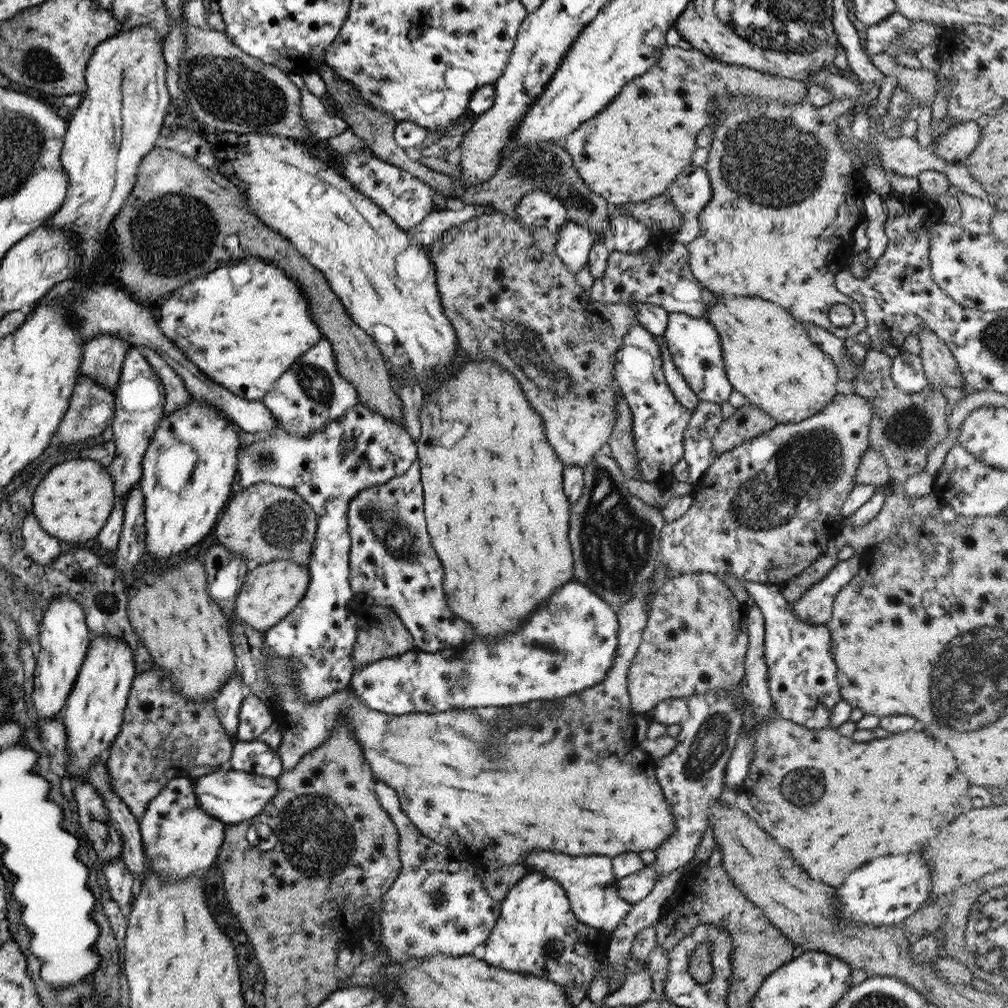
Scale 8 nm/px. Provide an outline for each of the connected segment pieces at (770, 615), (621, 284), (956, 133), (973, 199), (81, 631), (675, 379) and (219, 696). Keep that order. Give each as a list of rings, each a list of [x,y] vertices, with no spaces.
[[[739,579],[739,584],[753,597],[764,620],[763,661],[767,665],[767,690],[776,715],[807,729],[827,727],[831,709],[840,701],[835,682],[837,666],[829,650],[831,636],[827,626],[799,620],[777,585],[743,579]]]
[[[669,233],[653,235],[649,245],[646,248],[641,248],[641,252],[637,252],[637,254],[625,254],[613,250],[608,254],[605,272],[599,278],[592,280],[590,290],[593,302],[619,304],[619,302],[629,302],[629,300],[641,301],[661,307],[665,312],[682,312],[693,318],[704,318],[709,306],[713,306],[713,302],[715,302],[715,295],[691,276],[689,254],[687,254],[685,245],[674,241],[673,236]]]
[[[972,120],[961,121],[939,135],[935,147],[931,147],[935,156],[949,164],[964,165],[965,158],[979,142],[979,126]]]
[[[963,188],[957,189],[955,197],[961,207],[961,215],[955,224],[972,235],[980,236],[989,233],[989,224],[995,209],[992,206],[995,204],[989,202],[988,194],[985,192],[985,196],[979,198],[979,196],[965,194]]]
[[[63,596],[53,598],[39,622],[38,639],[34,654],[33,691],[31,703],[39,718],[55,718],[61,715],[67,695],[87,654],[90,635],[85,626],[85,616],[77,600]]]
[[[663,335],[654,337],[654,340],[657,342],[657,346],[659,346],[659,352],[661,352],[661,360],[663,360],[661,368],[663,370],[663,376],[665,376],[667,386],[671,389],[673,396],[677,399],[677,402],[692,414],[699,401],[696,394],[689,388],[687,381],[683,378],[683,375],[679,374],[679,371],[675,369],[673,361],[671,361],[671,355],[669,355],[669,351],[667,351],[667,345],[665,345]]]
[[[237,671],[235,676],[222,685],[219,692],[215,694],[214,708],[223,730],[235,737],[238,724],[238,712],[243,696],[241,694],[241,674]]]

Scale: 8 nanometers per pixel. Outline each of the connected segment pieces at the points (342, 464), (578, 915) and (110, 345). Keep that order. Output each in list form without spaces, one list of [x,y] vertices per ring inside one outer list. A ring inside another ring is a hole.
[[[358,402],[342,416],[330,420],[326,426],[309,435],[287,435],[284,432],[277,432],[275,436],[267,436],[262,440],[255,437],[253,443],[237,450],[237,484],[242,489],[263,482],[292,490],[311,507],[316,516],[317,526],[307,565],[309,572],[307,590],[291,612],[262,635],[263,653],[271,654],[273,658],[283,660],[285,664],[291,664],[289,678],[293,682],[294,689],[299,692],[303,704],[311,704],[313,700],[317,702],[319,698],[325,698],[337,690],[349,687],[353,670],[351,651],[355,643],[357,604],[348,581],[350,538],[347,528],[347,504],[359,490],[365,490],[367,486],[381,486],[403,475],[415,460],[416,446],[403,426],[383,419],[375,414],[375,411],[369,410],[367,406],[361,406]]]
[[[537,849],[525,854],[523,864],[528,870],[542,872],[557,881],[565,891],[573,917],[584,926],[603,932],[606,937],[630,914],[632,906],[617,895],[617,878],[613,874],[609,856],[567,856]]]
[[[99,334],[88,339],[81,349],[79,377],[89,376],[114,394],[125,351],[133,346],[127,340],[121,340],[111,334]]]

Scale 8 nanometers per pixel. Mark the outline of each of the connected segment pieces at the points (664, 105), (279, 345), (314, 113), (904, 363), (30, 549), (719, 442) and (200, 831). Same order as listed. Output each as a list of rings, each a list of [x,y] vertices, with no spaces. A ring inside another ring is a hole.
[[[665,45],[655,63],[645,74],[627,82],[607,107],[597,115],[587,119],[567,134],[563,140],[565,151],[571,156],[573,167],[589,190],[599,194],[609,204],[643,202],[649,198],[665,194],[667,185],[691,164],[691,154],[696,147],[695,136],[701,128],[713,125],[715,114],[723,110],[725,96],[739,94],[751,102],[755,98],[783,104],[799,104],[807,97],[803,81],[793,81],[782,77],[768,76],[744,66],[725,64],[711,60],[697,49],[681,49]]]
[[[249,260],[249,280],[233,286],[227,268],[172,290],[158,304],[157,328],[211,382],[248,401],[259,401],[293,361],[319,341],[321,332],[307,310],[307,300],[283,270]]]
[[[298,82],[298,84],[301,94],[301,106],[299,106],[301,113],[299,113],[299,118],[305,120],[311,138],[323,140],[348,128],[339,116],[336,117],[328,112],[319,97],[309,93],[303,83]]]
[[[904,350],[892,358],[890,377],[894,385],[906,393],[919,393],[929,386],[919,356]]]
[[[31,512],[23,519],[20,535],[25,550],[24,556],[35,564],[51,564],[61,555],[57,538],[45,534]]]
[[[751,403],[734,407],[733,414],[722,420],[711,438],[710,458],[715,459],[741,442],[764,434],[775,426],[773,418]]]
[[[188,777],[167,781],[157,796],[146,804],[144,813],[138,819],[145,863],[149,864],[153,872],[159,872],[165,882],[205,873],[211,862],[216,860],[225,834],[226,825],[199,808],[192,780]]]

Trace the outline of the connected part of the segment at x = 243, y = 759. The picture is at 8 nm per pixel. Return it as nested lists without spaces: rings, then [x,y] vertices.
[[[235,740],[226,766],[235,771],[257,774],[265,778],[276,779],[282,773],[276,750],[259,740]]]

